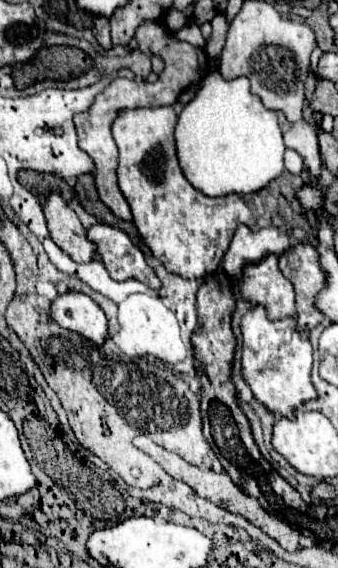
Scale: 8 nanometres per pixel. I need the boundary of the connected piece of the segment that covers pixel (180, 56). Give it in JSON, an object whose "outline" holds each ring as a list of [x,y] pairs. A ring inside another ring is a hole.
{"outline":[[[146,20],[142,22],[144,28],[136,30],[134,40],[138,43],[138,48],[143,52],[152,52],[150,57],[161,52],[161,58],[164,62],[164,71],[160,74],[160,80],[156,84],[146,84],[146,82],[134,82],[134,80],[124,80],[124,78],[116,78],[108,84],[108,88],[96,96],[92,108],[88,108],[86,112],[80,112],[74,116],[74,124],[76,124],[76,132],[78,132],[78,144],[84,152],[88,152],[94,158],[96,164],[96,188],[100,194],[100,200],[122,220],[132,220],[132,212],[130,206],[118,186],[116,180],[116,168],[118,168],[118,148],[116,142],[112,138],[110,126],[114,122],[114,118],[126,110],[126,108],[146,108],[146,106],[172,106],[178,96],[184,92],[184,88],[188,88],[192,82],[198,84],[202,82],[202,78],[206,76],[208,70],[208,56],[204,54],[202,48],[196,48],[188,42],[178,40],[162,20]]]}

